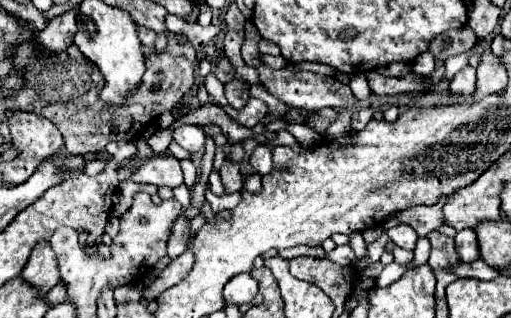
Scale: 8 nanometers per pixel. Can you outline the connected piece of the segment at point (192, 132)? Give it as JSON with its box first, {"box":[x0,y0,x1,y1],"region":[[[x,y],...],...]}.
{"box":[174,124,206,154],"region":[[[182,124],[182,126],[178,126],[174,130],[174,140],[182,148],[186,148],[188,152],[196,154],[196,152],[200,152],[204,148],[206,134],[204,134],[204,130],[200,126],[186,126],[186,124]]]}

